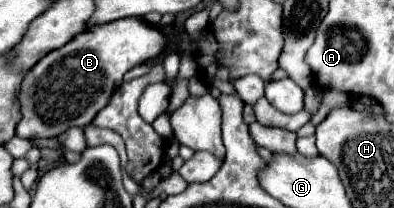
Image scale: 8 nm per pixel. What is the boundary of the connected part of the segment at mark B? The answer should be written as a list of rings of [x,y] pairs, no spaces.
[[[133,17],[107,25],[95,25],[83,33],[77,33],[77,37],[47,53],[31,71],[27,71],[17,97],[21,109],[17,135],[25,139],[29,139],[27,135],[59,137],[69,127],[85,127],[109,103],[109,97],[121,83],[123,75],[131,67],[155,59],[163,47],[163,33]]]

